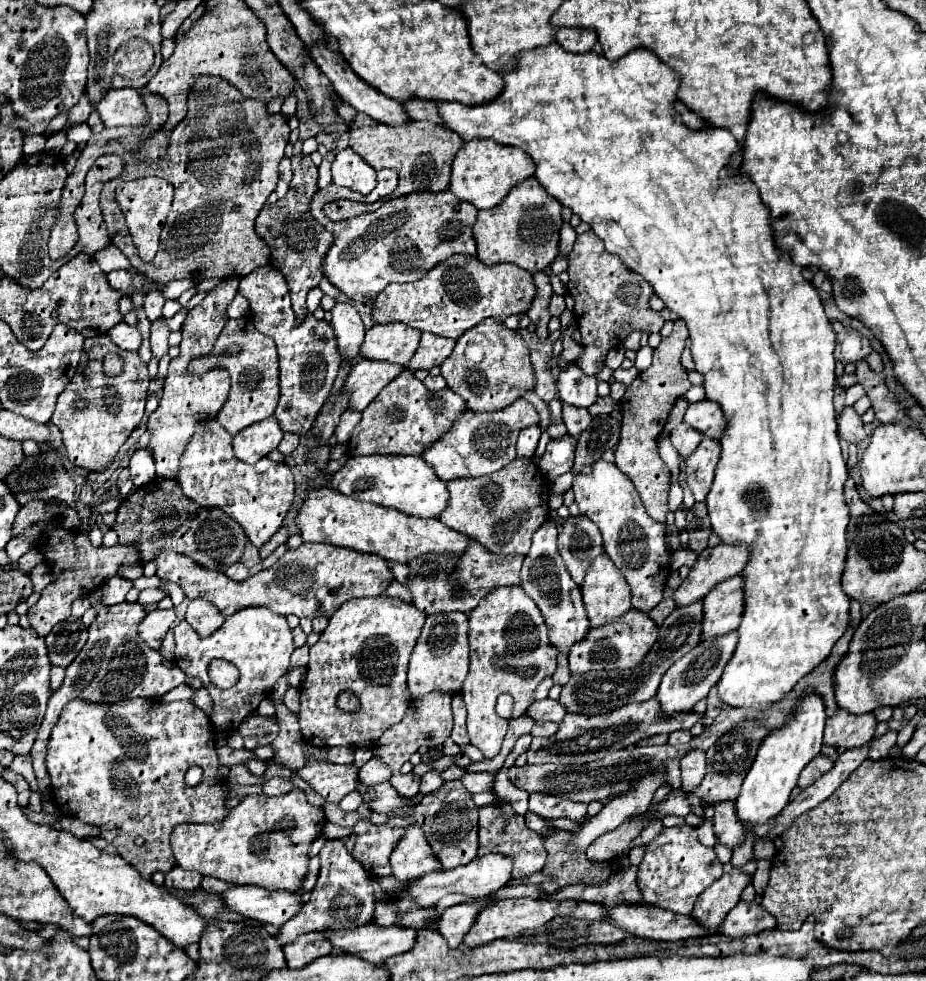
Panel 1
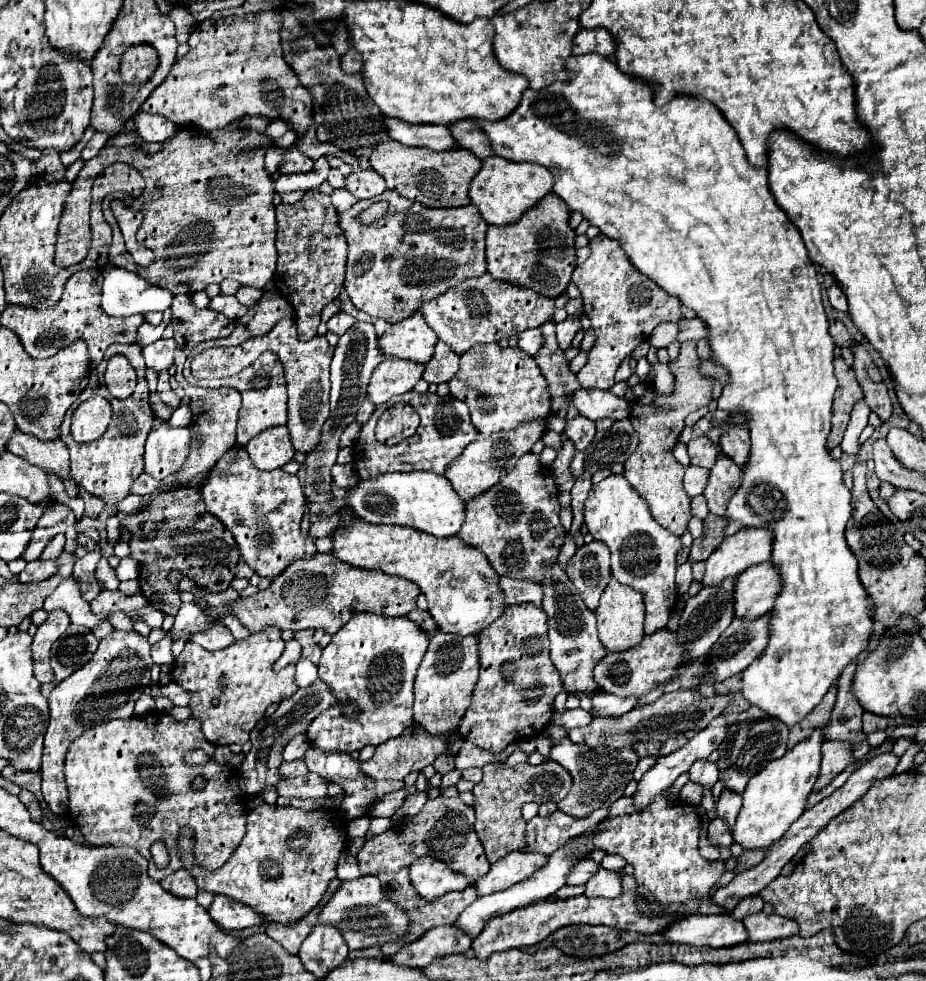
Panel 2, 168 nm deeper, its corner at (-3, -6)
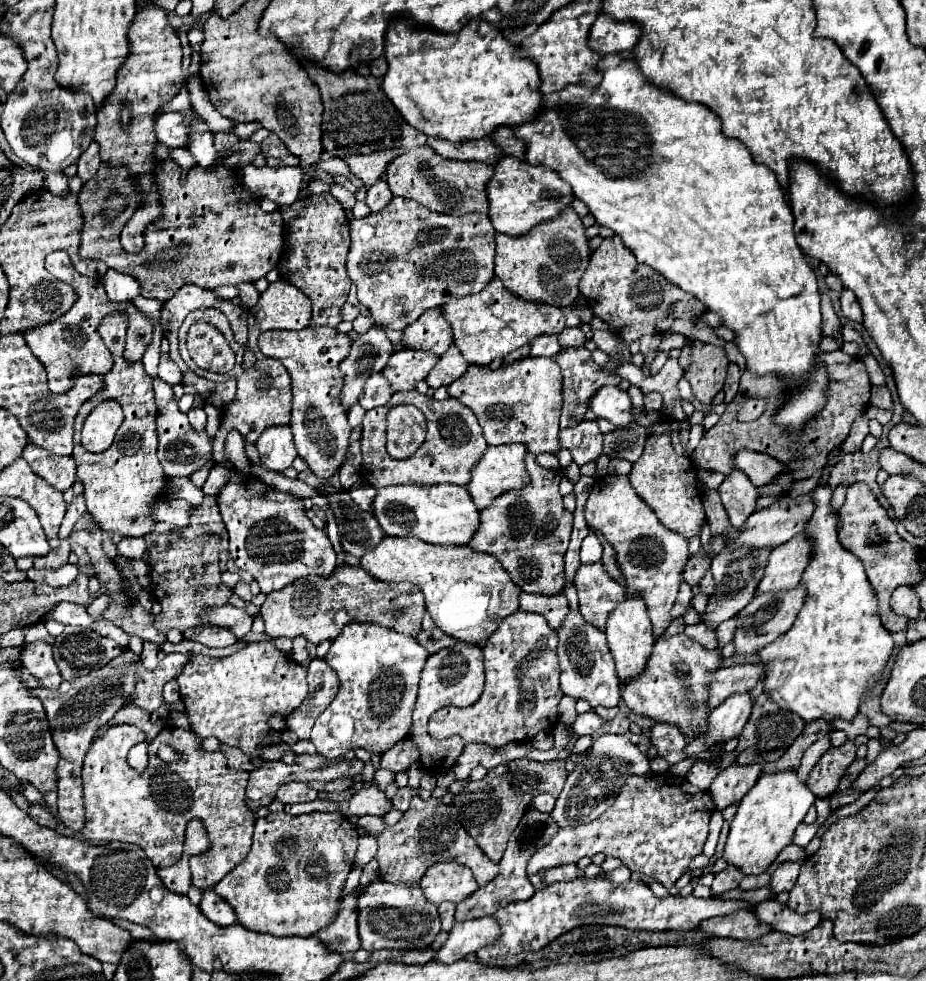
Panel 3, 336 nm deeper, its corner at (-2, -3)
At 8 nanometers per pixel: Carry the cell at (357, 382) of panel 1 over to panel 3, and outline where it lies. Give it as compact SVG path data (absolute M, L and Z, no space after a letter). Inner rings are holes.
M404 347L390 357L388 365L382 369L382 375L388 379L394 391L402 391L402 389L410 391L416 387L418 381L422 381L430 373L436 361L438 355L434 353L410 351Z

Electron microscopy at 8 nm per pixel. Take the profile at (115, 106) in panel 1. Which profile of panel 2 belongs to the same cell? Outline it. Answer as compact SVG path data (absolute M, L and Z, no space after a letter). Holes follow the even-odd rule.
M137 112L137 116L135 116L135 130L139 132L139 136L145 142L165 142L171 136L175 136L175 132L179 128L177 128L177 124L173 124L171 120L167 120L163 116Z

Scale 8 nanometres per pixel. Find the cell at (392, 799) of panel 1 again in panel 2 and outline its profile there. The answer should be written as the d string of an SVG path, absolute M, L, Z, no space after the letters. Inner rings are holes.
M309 748L305 752L305 764L311 772L319 774L321 778L325 778L327 782L335 782L341 784L345 788L345 800L343 800L343 814L347 820L365 816L365 806L369 806L369 802L373 802L379 796L385 796L389 792L399 790L405 787L403 781L393 780L373 780L369 776L365 776L359 770L359 760L353 760L349 754L343 752L323 752L319 748Z

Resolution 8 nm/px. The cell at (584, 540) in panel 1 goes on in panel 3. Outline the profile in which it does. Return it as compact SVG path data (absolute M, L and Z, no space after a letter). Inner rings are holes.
M602 561L582 563L574 575L574 587L580 597L582 617L598 629L604 629L610 609L626 595L626 589L606 573Z

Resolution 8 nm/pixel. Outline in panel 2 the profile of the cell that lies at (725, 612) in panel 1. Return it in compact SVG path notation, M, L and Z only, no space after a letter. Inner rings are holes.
M771 560L747 568L743 574L739 574L735 586L735 618L751 620L767 614L775 606L775 596L779 596L779 568L775 568Z

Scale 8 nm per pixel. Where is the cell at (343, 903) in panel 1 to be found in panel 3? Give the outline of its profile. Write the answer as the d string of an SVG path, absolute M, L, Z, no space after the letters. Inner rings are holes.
M378 879L358 893L358 935L360 947L368 953L378 949L420 949L432 945L438 931L438 911L422 897L418 885L394 885Z

